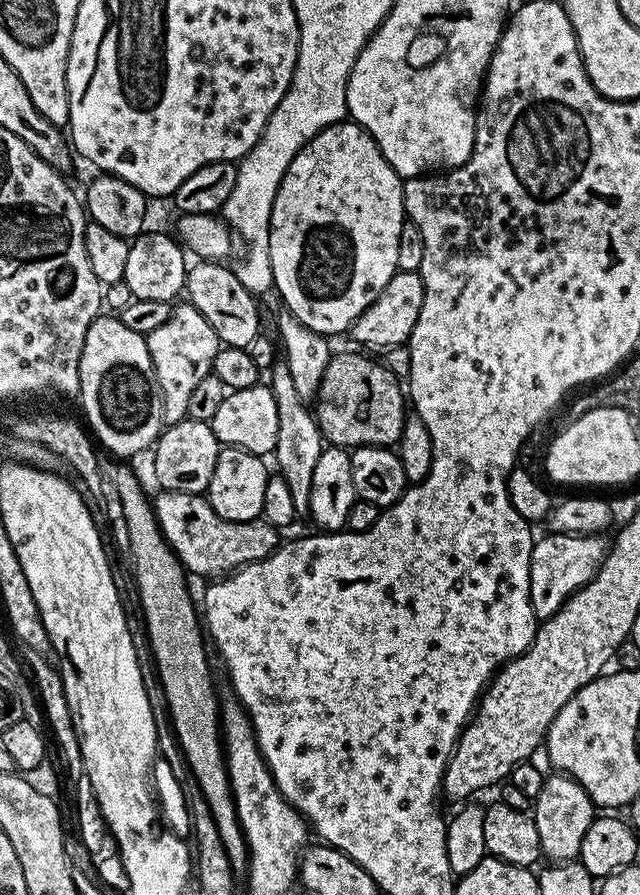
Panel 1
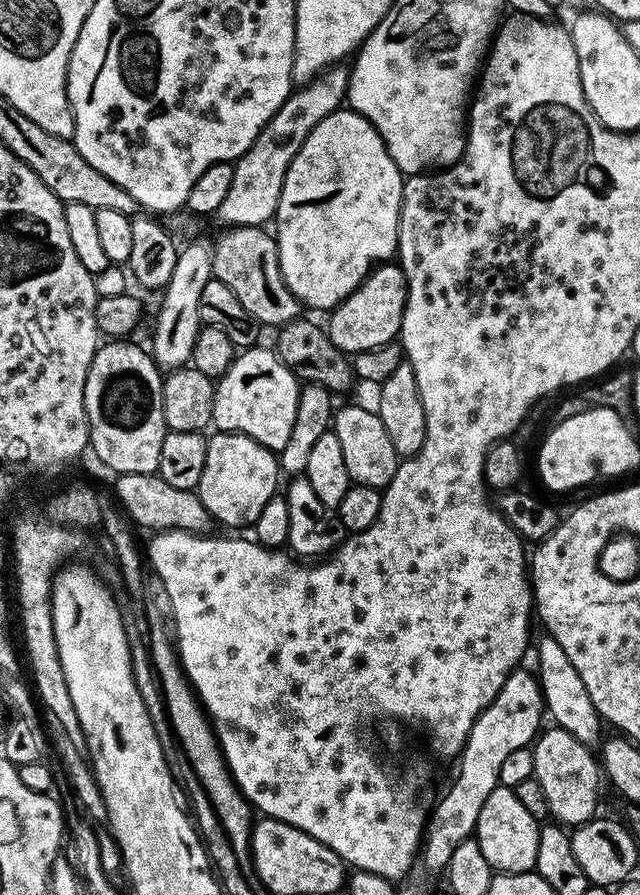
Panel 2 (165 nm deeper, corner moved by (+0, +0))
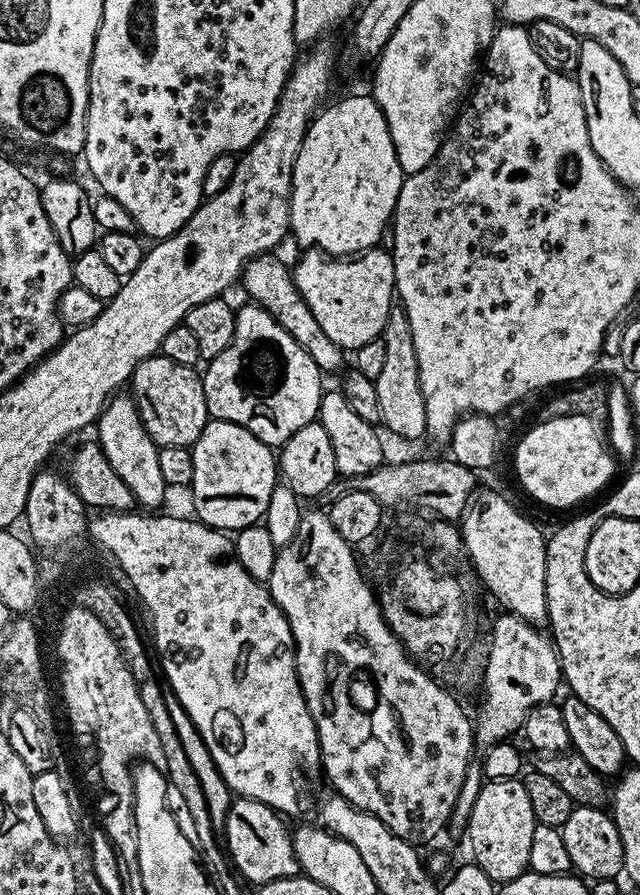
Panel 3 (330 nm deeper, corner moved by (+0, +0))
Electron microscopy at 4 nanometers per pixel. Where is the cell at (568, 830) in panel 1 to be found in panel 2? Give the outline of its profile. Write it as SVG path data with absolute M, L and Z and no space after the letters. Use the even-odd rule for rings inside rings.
M555 726L543 729L533 743L533 775L546 793L548 811L553 821L564 826L579 826L597 815L596 799L600 796L602 772L599 761L595 761L592 755L591 749L582 746L566 730Z

